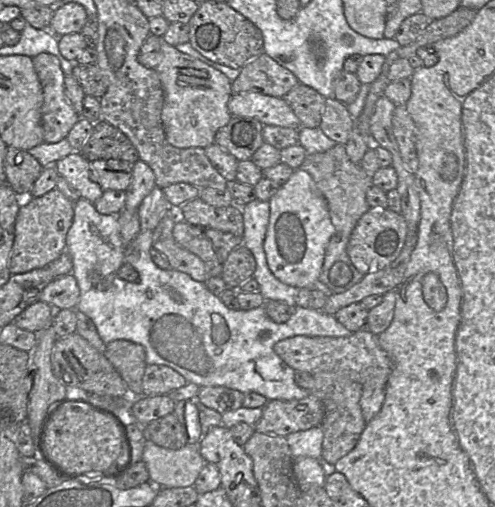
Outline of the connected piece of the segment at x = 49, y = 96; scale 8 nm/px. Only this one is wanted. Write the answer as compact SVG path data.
M41 53L33 57L32 61L44 97L41 107L43 142L58 143L66 139L81 116L73 109L65 96L65 75L58 58L49 53Z

